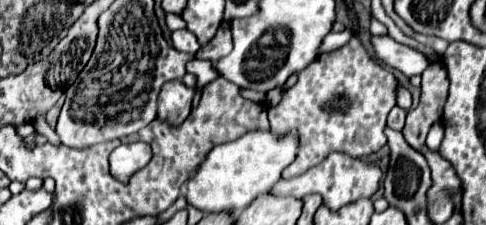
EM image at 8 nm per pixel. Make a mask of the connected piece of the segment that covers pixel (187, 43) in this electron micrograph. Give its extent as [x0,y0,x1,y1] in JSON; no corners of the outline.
[171,29,201,55]

